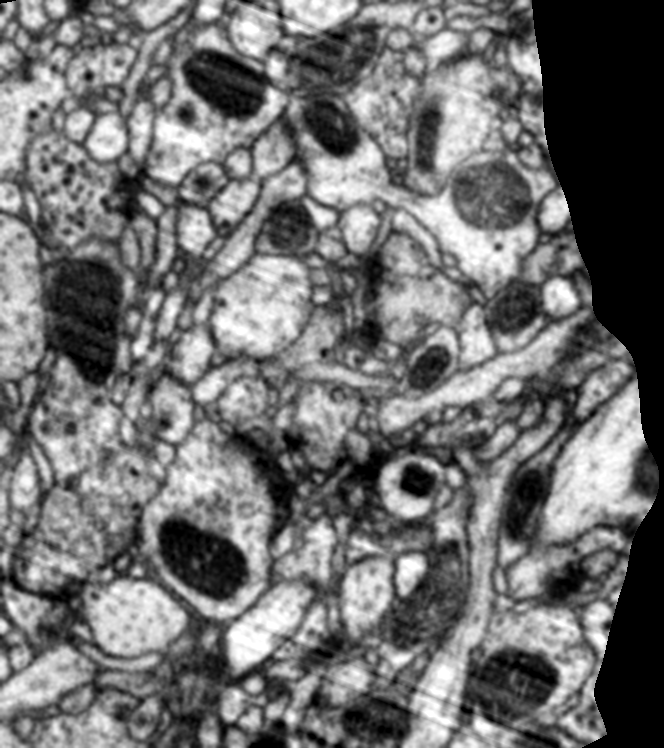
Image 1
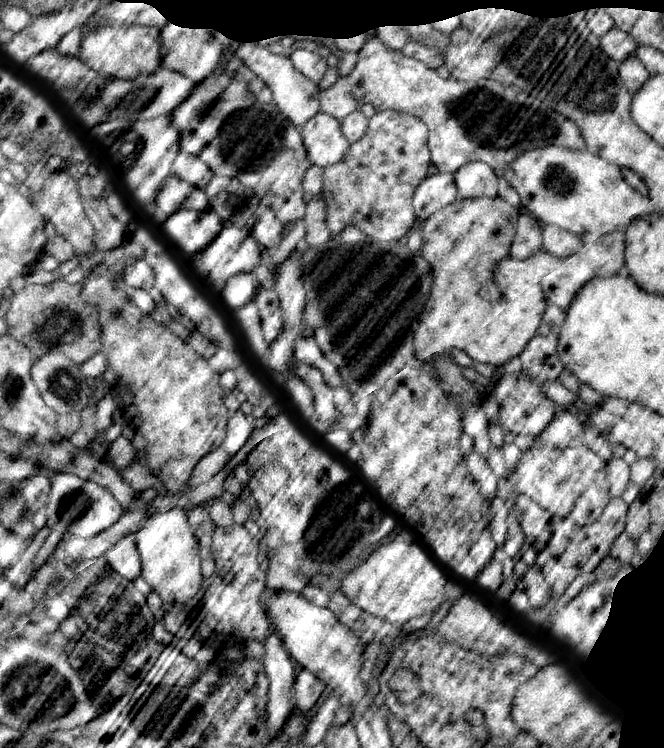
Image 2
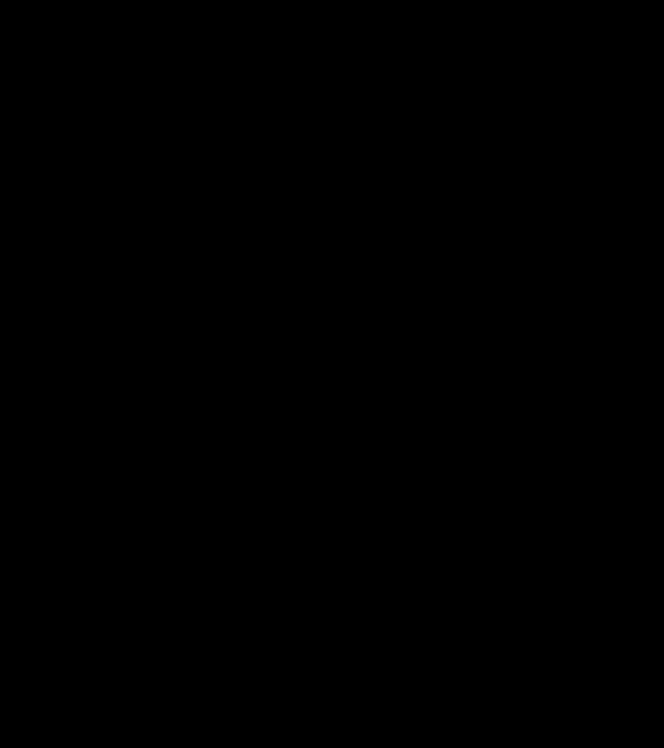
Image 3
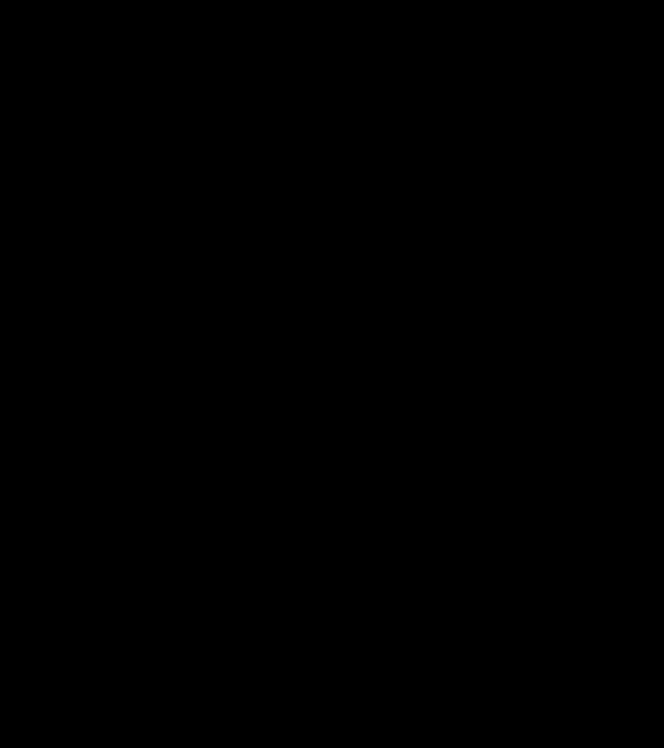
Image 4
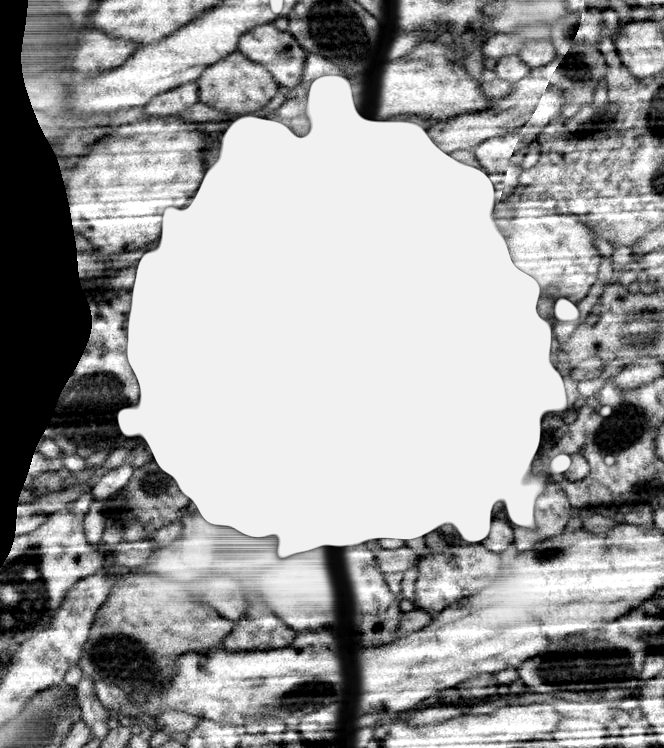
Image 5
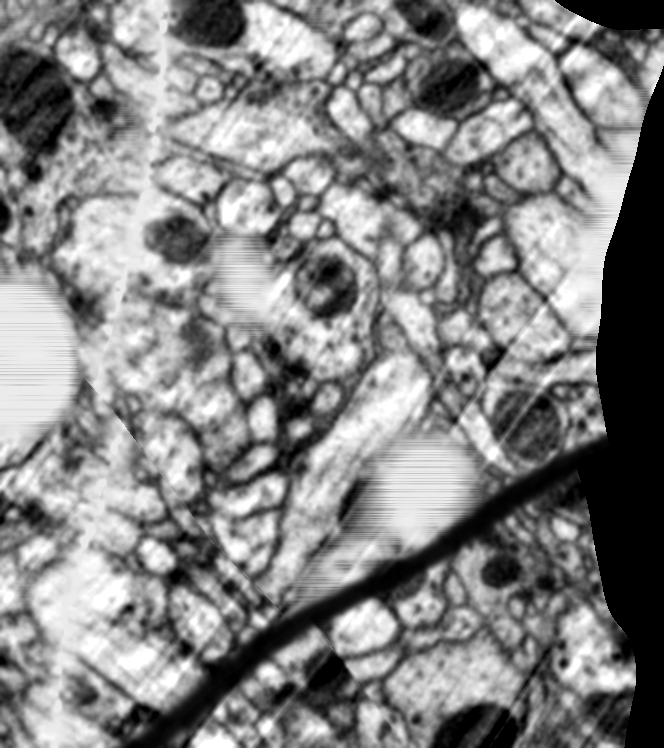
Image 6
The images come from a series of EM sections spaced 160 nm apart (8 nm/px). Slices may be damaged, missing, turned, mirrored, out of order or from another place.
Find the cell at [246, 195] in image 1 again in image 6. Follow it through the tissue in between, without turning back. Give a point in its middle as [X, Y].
[198, 182]

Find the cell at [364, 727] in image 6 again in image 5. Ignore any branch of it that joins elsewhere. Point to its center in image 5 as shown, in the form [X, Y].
[222, 594]

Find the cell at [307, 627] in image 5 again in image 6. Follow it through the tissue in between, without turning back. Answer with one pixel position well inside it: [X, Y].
[359, 621]

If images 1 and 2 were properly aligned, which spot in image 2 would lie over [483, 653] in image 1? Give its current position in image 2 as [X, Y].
[59, 658]

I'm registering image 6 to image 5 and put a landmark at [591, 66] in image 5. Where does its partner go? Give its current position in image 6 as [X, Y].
[133, 59]

